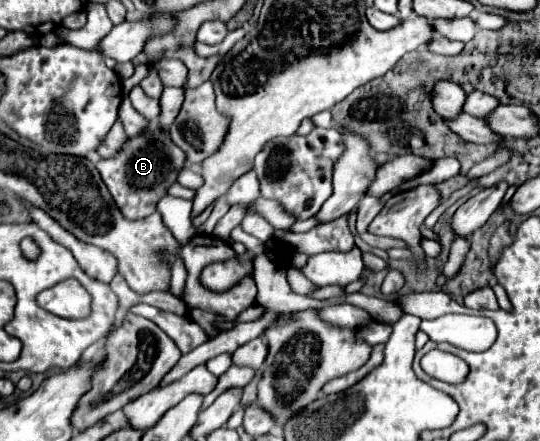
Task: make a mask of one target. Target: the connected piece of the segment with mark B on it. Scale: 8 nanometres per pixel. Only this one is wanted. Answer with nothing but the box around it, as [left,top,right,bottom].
[97,120,185,218]

